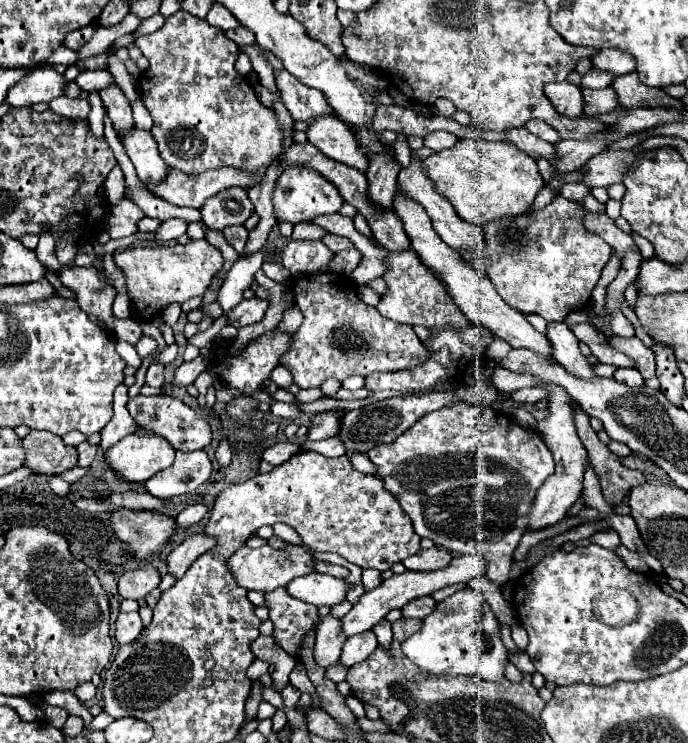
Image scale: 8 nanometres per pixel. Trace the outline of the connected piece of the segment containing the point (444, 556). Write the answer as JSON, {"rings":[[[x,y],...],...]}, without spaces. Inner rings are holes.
{"rings":[[[430,548],[430,550],[420,550],[414,556],[408,556],[402,564],[406,570],[416,570],[416,572],[426,572],[426,570],[440,570],[452,560],[450,552],[442,548]]]}

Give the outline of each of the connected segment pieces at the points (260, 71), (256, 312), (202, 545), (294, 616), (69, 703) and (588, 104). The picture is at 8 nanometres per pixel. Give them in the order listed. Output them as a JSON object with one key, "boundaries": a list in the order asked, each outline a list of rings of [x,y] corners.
{"boundaries":[[[[245,46],[240,50],[249,56],[252,62],[252,68],[261,80],[260,83],[267,87],[270,92],[274,92],[274,94],[276,94],[276,90],[278,90],[278,88],[276,88],[273,69],[264,57],[261,56],[258,49],[253,46]]],[[[250,298],[250,300],[242,300],[240,304],[236,304],[228,314],[228,324],[242,328],[254,322],[260,322],[266,314],[266,302],[260,298]]],[[[194,534],[194,536],[188,536],[180,546],[176,546],[170,554],[168,554],[168,572],[174,576],[174,578],[182,578],[186,568],[202,554],[202,552],[208,552],[216,546],[216,542],[212,540],[212,536],[206,536],[206,534]]],[[[286,588],[264,594],[270,620],[274,624],[274,642],[292,658],[298,658],[304,636],[318,624],[318,608],[292,598]]],[[[54,690],[54,692],[46,692],[44,696],[42,696],[42,700],[46,702],[46,704],[52,704],[52,706],[60,706],[60,708],[64,708],[70,716],[78,716],[78,718],[82,718],[84,720],[84,724],[90,724],[92,722],[92,714],[88,712],[88,708],[72,694],[72,692],[68,692],[68,690]]],[[[582,88],[582,96],[584,96],[586,116],[600,116],[600,114],[612,112],[618,106],[618,98],[612,88],[602,88],[602,90]]]]}

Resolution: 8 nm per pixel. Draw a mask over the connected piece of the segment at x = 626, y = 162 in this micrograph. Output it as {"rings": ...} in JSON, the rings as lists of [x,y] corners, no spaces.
{"rings":[[[608,150],[608,152],[596,154],[586,162],[588,172],[582,172],[584,184],[588,188],[594,188],[594,186],[606,188],[610,184],[622,182],[624,172],[638,156],[640,152],[632,152],[632,150]]]}

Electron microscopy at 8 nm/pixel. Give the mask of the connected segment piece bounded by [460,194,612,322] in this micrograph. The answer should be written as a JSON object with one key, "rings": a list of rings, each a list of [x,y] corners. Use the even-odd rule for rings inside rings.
{"rings":[[[558,194],[546,208],[534,214],[522,214],[516,218],[500,218],[496,222],[488,222],[482,228],[486,234],[486,260],[478,260],[474,254],[470,256],[470,252],[460,252],[460,256],[466,262],[470,262],[476,270],[484,270],[484,274],[488,274],[494,288],[508,306],[524,314],[538,314],[546,322],[562,322],[570,312],[588,308],[590,294],[596,282],[600,280],[602,268],[612,256],[612,248],[608,248],[608,244],[600,240],[600,236],[590,234],[584,228],[582,220],[586,214],[588,212],[580,202],[570,202]]]}

